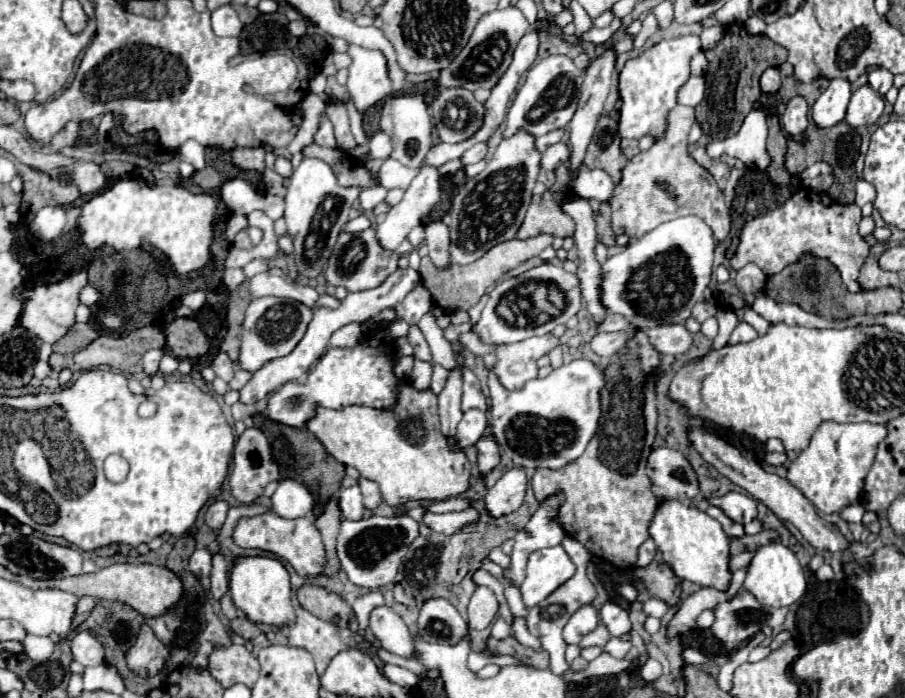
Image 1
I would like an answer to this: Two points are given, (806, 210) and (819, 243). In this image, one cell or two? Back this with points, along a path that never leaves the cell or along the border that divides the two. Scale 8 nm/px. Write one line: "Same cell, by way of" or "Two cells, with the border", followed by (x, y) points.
Same cell, by way of (800, 230)

